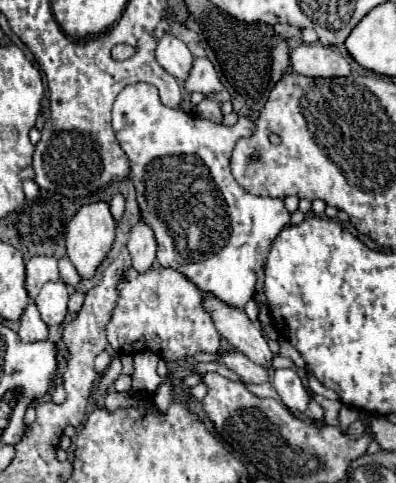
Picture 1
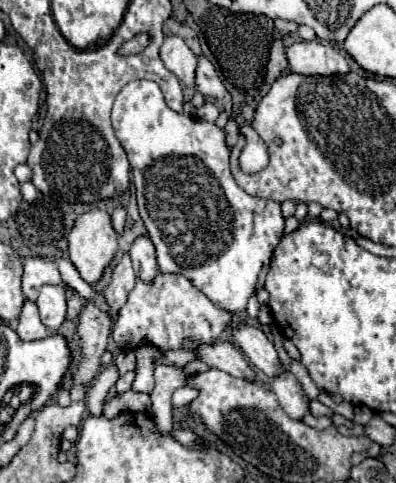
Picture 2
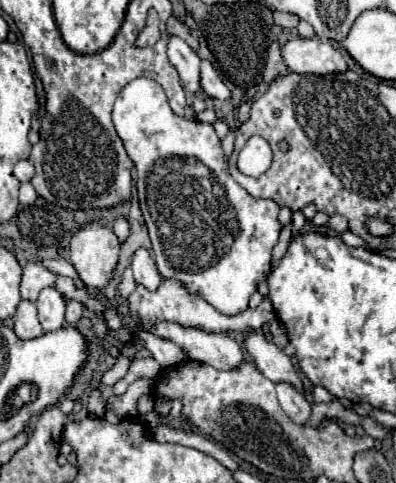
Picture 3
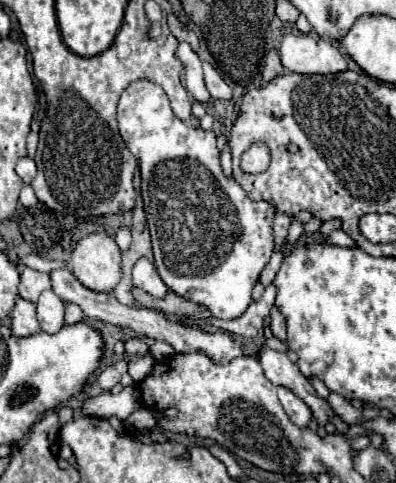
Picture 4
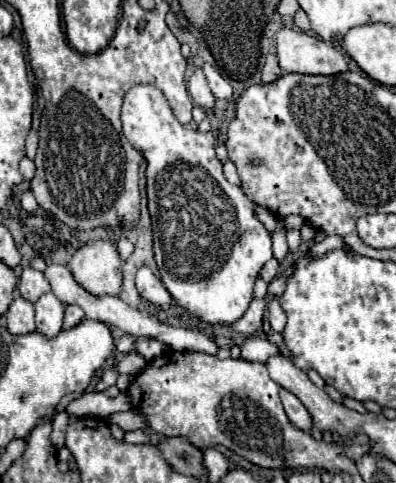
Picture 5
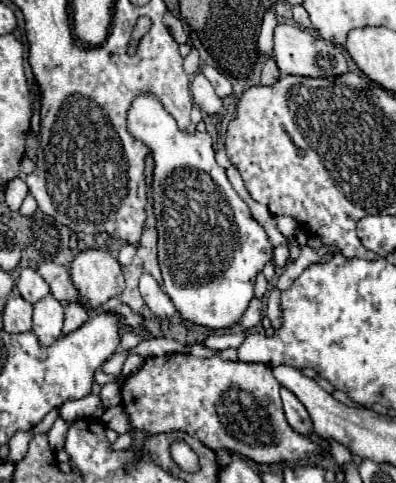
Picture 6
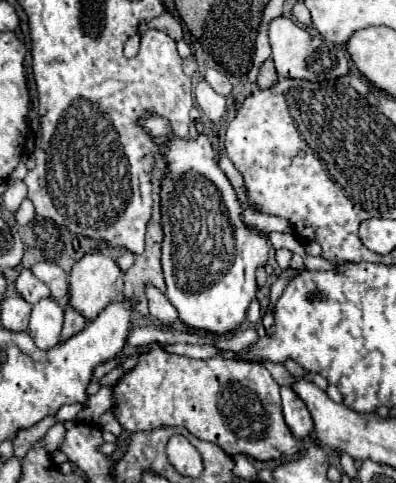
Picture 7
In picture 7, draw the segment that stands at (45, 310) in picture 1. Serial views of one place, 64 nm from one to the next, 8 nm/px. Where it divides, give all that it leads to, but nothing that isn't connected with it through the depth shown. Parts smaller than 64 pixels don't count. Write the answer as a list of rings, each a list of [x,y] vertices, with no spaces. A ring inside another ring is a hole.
[[[44,298],[32,306],[28,334],[40,350],[48,350],[60,342],[64,310],[54,298]]]

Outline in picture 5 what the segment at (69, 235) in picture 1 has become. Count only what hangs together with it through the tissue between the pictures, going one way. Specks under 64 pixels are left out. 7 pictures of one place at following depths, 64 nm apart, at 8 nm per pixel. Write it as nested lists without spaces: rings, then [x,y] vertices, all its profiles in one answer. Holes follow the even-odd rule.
[[[106,240],[88,242],[74,252],[68,268],[74,280],[90,294],[116,296],[122,290],[122,260]]]

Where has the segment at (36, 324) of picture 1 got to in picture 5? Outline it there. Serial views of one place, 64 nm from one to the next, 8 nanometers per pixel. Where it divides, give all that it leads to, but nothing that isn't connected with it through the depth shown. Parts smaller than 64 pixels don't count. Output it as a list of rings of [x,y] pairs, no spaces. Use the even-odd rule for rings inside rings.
[[[16,296],[6,312],[6,328],[12,334],[30,334],[36,330],[34,326],[34,304]]]

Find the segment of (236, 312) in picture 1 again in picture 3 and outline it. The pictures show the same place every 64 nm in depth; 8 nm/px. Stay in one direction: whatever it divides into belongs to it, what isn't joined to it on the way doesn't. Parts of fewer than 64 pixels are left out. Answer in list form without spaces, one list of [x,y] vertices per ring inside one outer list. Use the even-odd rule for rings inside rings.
[[[252,332],[246,338],[246,348],[258,366],[258,370],[272,382],[286,382],[292,384],[298,392],[304,394],[304,384],[298,378],[296,366],[290,362],[290,356],[286,356],[276,344],[268,342],[260,332]]]

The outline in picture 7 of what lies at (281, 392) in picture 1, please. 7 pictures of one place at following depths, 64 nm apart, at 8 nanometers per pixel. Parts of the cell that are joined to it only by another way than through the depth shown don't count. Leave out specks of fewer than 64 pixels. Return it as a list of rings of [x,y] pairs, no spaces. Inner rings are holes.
[[[282,386],[280,392],[282,392],[282,412],[284,412],[284,420],[290,432],[300,440],[310,436],[314,422],[302,398],[290,386]]]

